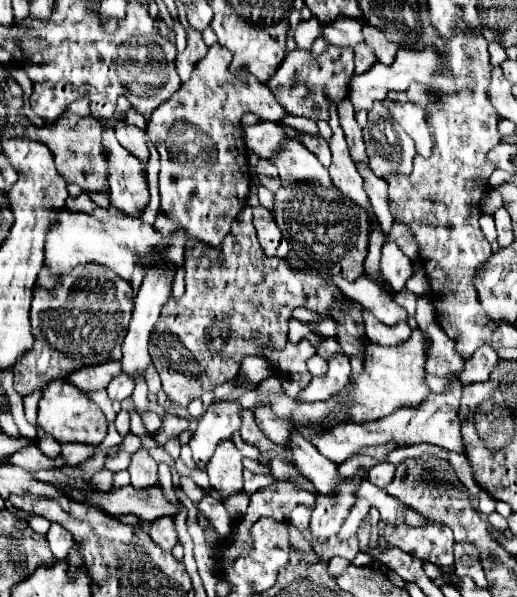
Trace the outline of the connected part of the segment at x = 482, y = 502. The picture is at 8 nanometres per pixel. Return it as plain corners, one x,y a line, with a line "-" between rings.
485,491
479,493
479,513
483,515
491,515
495,511
495,499
491,495
487,495

